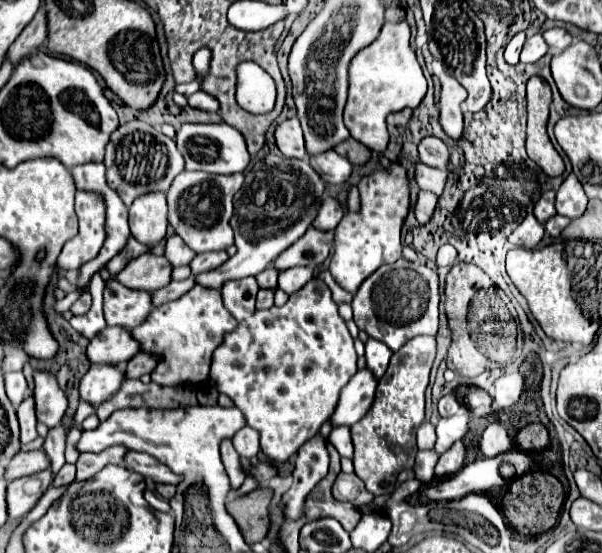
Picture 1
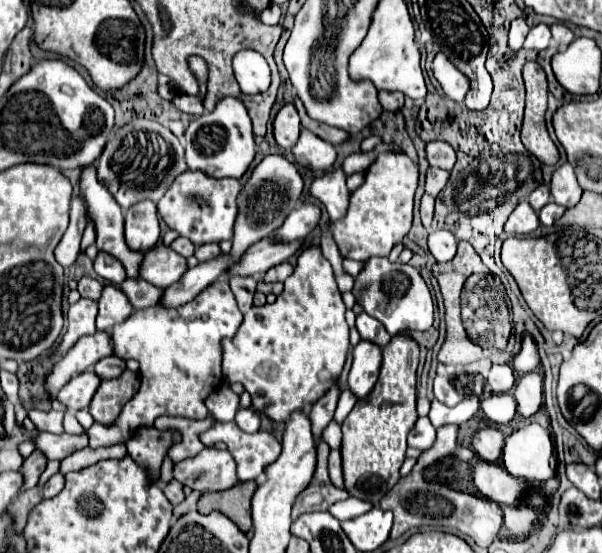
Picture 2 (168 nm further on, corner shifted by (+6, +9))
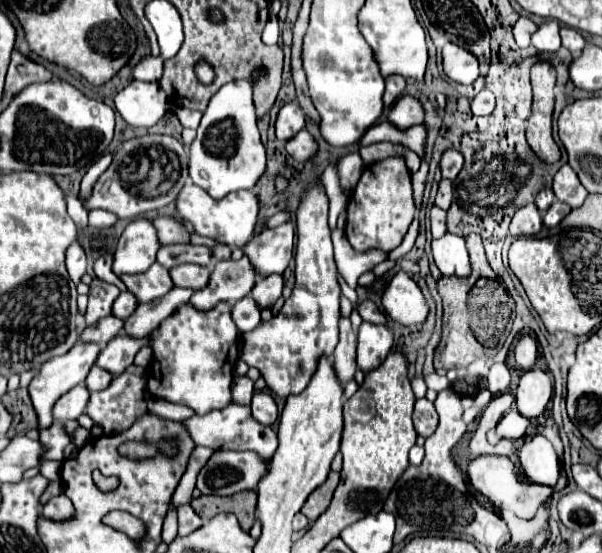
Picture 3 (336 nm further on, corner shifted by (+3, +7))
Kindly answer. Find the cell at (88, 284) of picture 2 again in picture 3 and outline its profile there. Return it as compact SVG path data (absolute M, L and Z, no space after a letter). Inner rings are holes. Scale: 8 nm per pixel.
M94 277L90 283L90 293L88 293L88 311L84 315L86 325L108 317L112 313L112 303L116 301L118 293L120 291L116 285L104 283L104 281Z

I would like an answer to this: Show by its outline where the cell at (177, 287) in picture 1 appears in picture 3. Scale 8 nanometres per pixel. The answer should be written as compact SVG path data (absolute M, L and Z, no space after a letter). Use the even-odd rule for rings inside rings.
M124 291L124 293L120 293L120 297L114 301L112 315L114 315L114 317L128 319L128 317L134 313L134 309L136 309L136 307L138 307L138 299L134 297L134 293Z

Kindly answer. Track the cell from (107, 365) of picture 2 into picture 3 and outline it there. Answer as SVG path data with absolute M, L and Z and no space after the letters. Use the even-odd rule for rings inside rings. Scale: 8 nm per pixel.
M94 365L94 367L90 369L88 377L86 377L86 387L88 387L90 391L102 391L102 389L106 389L106 387L110 385L112 379L114 379L114 375L112 375L110 371L100 369L98 365Z

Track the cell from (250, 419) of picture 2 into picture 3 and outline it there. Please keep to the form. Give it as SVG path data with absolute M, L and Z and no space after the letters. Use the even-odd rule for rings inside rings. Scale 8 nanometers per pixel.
M254 393L252 397L252 417L260 425L272 425L278 419L278 407L270 393Z

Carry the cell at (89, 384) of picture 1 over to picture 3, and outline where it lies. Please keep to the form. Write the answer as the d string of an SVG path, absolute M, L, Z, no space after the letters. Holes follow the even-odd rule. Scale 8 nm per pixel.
M76 385L74 389L70 389L68 393L64 393L56 405L54 405L54 417L58 421L70 421L70 419L78 419L86 407L88 407L88 399L90 393L86 389L86 385Z

